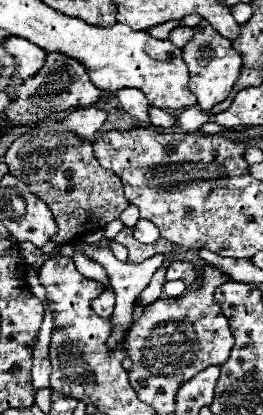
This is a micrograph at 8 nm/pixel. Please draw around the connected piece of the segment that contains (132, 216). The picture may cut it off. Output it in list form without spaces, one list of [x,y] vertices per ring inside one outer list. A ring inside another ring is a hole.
[[[129,204],[127,210],[125,210],[125,214],[121,214],[121,222],[123,222],[127,228],[133,228],[133,226],[137,224],[137,220],[139,220],[139,212],[137,212],[135,204]]]

